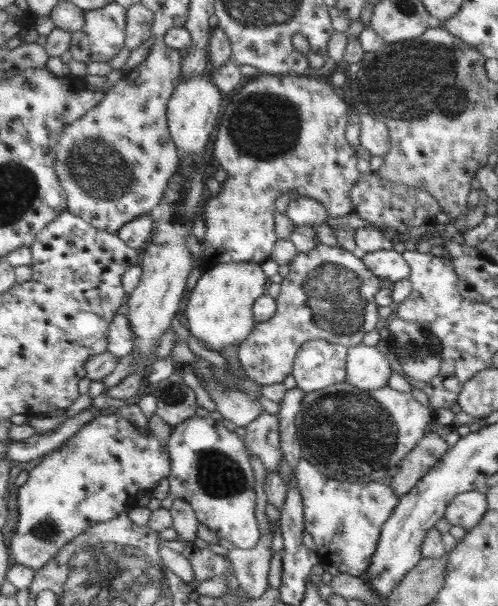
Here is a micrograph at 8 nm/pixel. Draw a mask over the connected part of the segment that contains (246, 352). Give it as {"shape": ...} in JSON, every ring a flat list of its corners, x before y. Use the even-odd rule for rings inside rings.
{"shape":[[319,242,319,247,309,251,309,253,299,254,289,266,290,273,281,283,282,292,279,298,276,298,278,307,273,318,256,323,253,332,250,334,251,336,247,338,247,342,243,342,243,346,238,350,238,360,245,374,261,385,285,382,285,378,292,374,297,354,305,346,305,343,324,339,346,348,357,346,361,343,361,336,365,332,371,332,375,328,377,320,379,320,377,312,375,312,377,310,376,302,373,302,373,294,379,292,379,280,353,254,349,254,341,247,333,248,333,246,327,246],[325,264,337,264,337,272,325,270,325,272,329,272,327,274,329,278,323,276,323,270,321,270,321,274,317,270,317,268,325,268],[303,284,337,284,337,286,303,286],[323,292,337,296,337,302,323,302]]}

